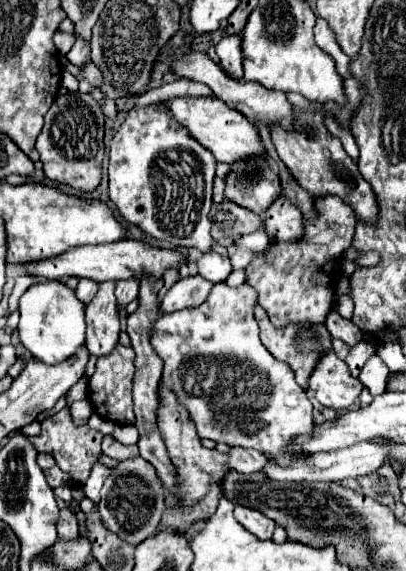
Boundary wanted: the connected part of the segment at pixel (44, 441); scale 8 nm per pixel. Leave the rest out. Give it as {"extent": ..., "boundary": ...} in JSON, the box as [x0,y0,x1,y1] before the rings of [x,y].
{"extent":[30,408,104,484],"boundary":[[[64,408],[64,410],[60,410],[58,414],[54,414],[54,416],[50,416],[48,420],[44,420],[40,434],[34,436],[34,438],[30,438],[30,442],[32,442],[32,446],[36,448],[38,454],[46,452],[46,454],[54,456],[54,460],[56,460],[56,464],[58,464],[58,468],[60,468],[62,472],[68,472],[74,482],[84,484],[84,482],[86,482],[86,476],[90,476],[90,468],[92,468],[94,462],[98,460],[102,438],[104,438],[102,432],[92,430],[88,424],[76,426],[74,420],[72,420],[70,408]]]}

